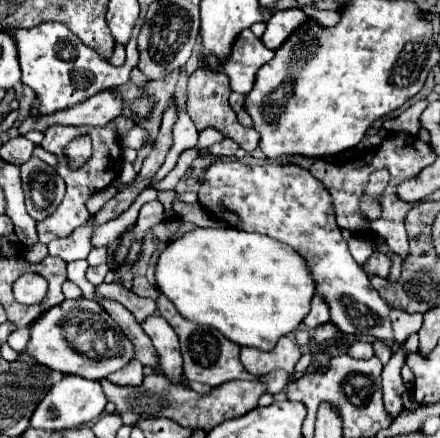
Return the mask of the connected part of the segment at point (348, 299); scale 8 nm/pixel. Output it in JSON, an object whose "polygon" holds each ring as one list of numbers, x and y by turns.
{"polygon":[[218,158,204,170,198,202,224,224,266,234,294,248,308,264,316,292,330,308,330,322,350,338,382,340,402,344,422,326,422,314,408,314,388,308,370,286,366,272,354,262,348,244,336,224,334,200,330,190,298,164,248,166,240,160]]}

